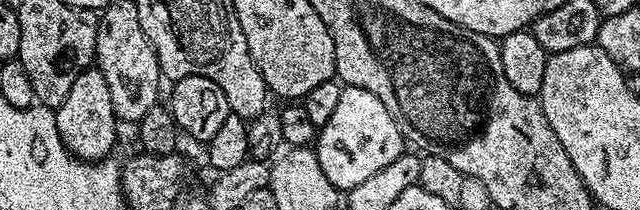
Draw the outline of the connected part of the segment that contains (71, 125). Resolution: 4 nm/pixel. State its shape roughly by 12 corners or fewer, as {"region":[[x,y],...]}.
{"region":[[99,68],[55,109],[77,160],[111,157],[118,121]]}

